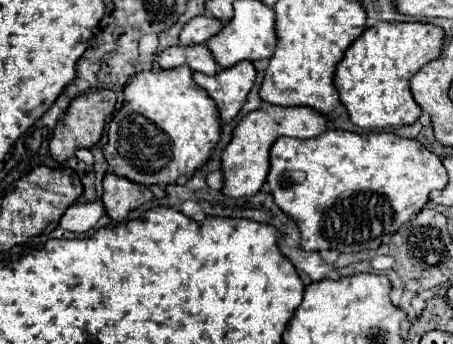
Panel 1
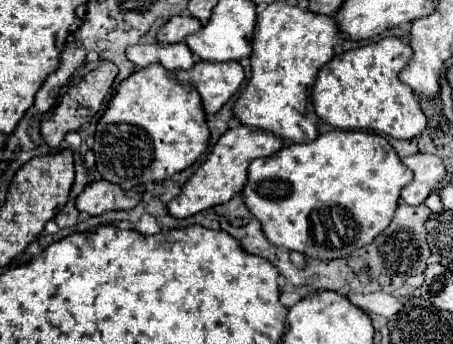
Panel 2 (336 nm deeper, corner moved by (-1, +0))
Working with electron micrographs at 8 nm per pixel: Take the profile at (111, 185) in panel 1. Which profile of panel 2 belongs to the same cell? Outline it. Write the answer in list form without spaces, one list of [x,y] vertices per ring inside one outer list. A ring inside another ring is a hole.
[[[96,180],[88,184],[76,200],[76,208],[80,212],[88,212],[90,216],[100,216],[106,210],[130,210],[134,206],[136,200],[128,198],[122,188],[108,180]]]

